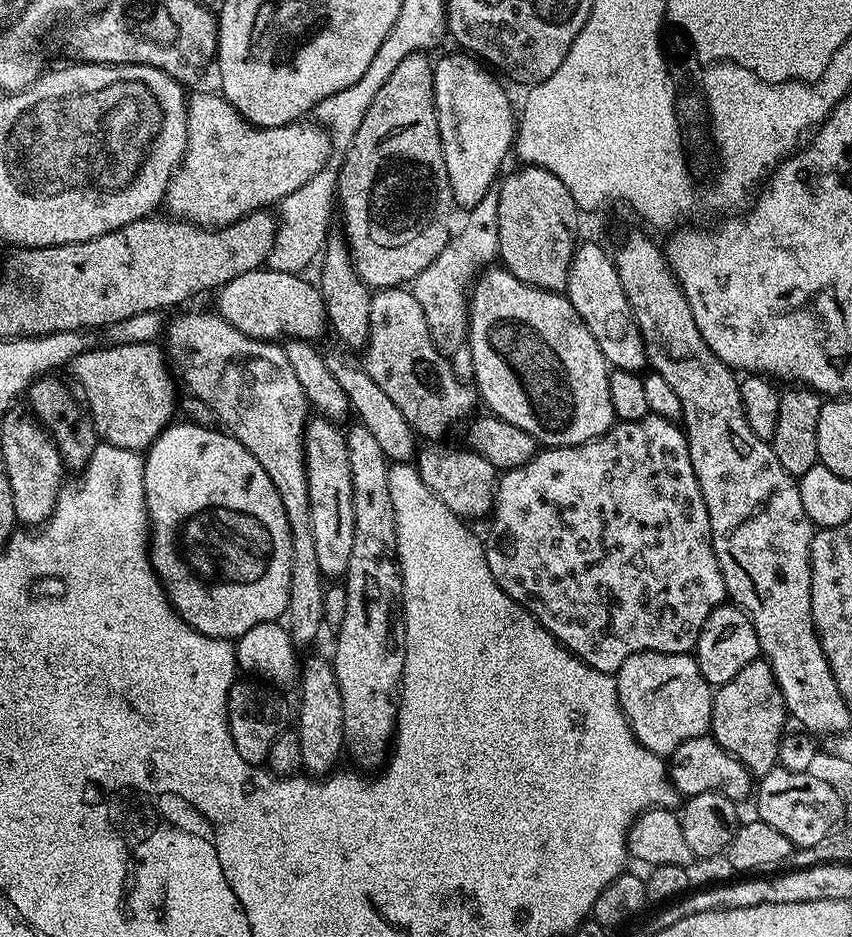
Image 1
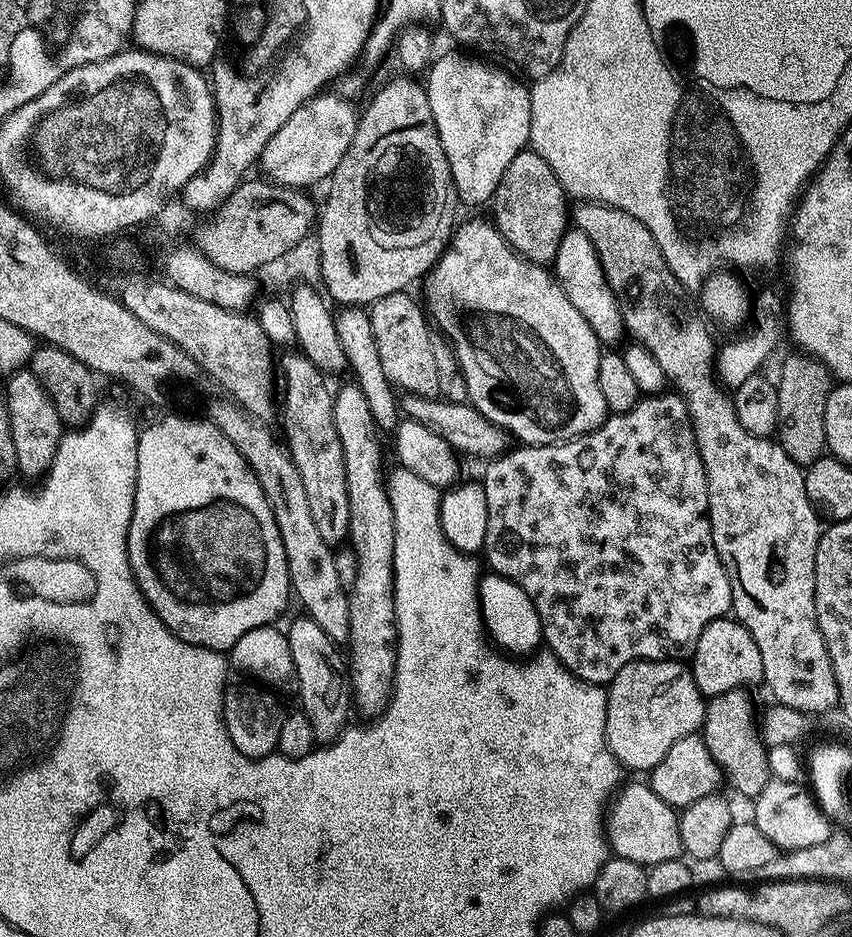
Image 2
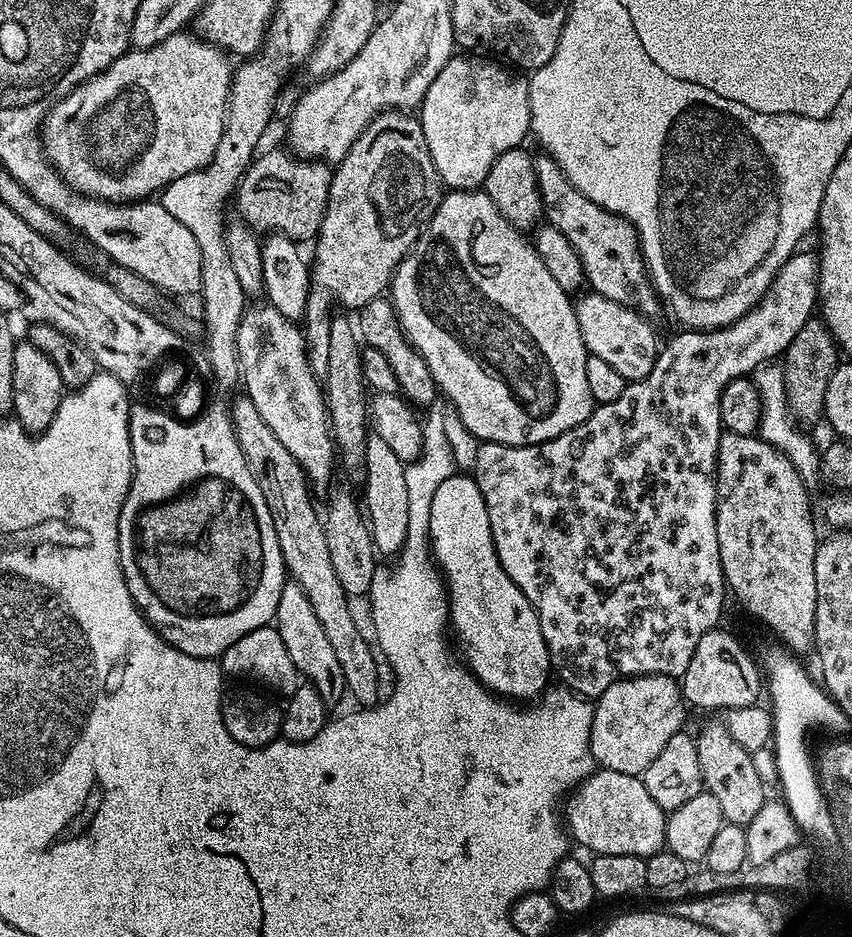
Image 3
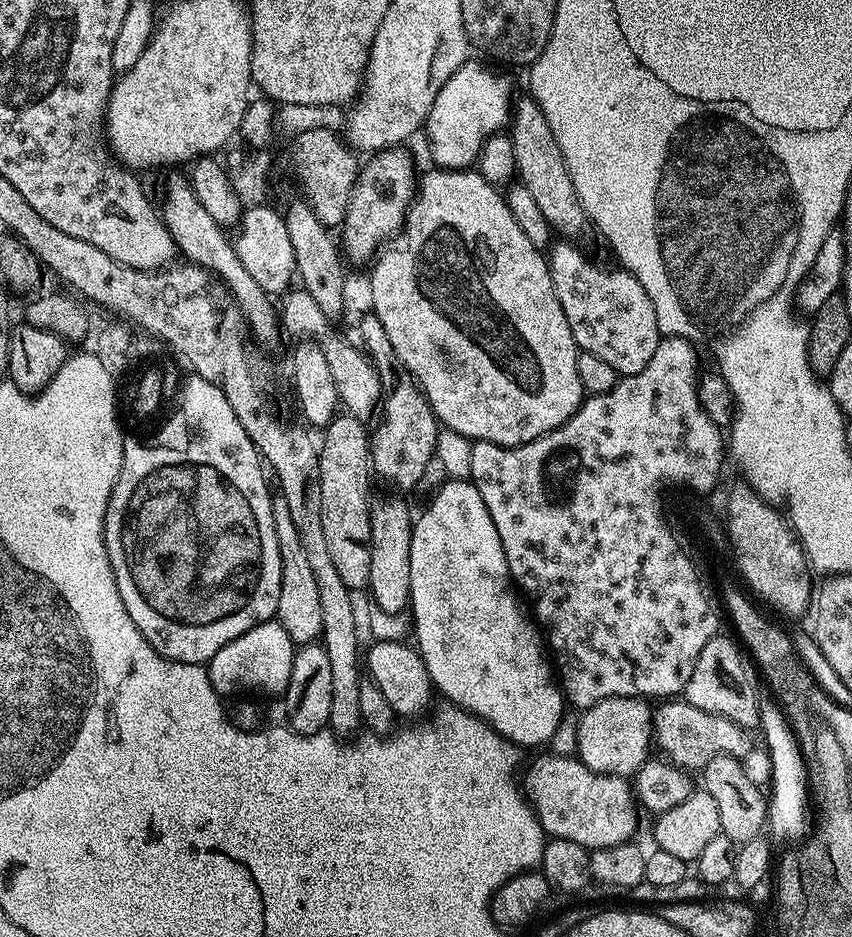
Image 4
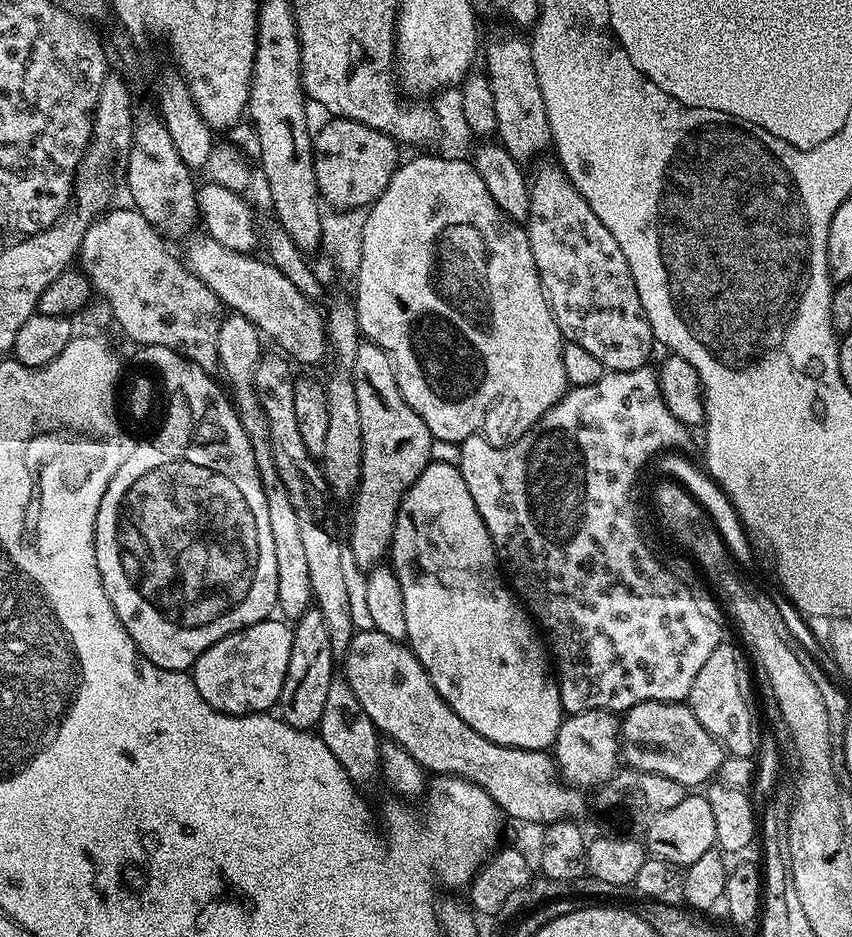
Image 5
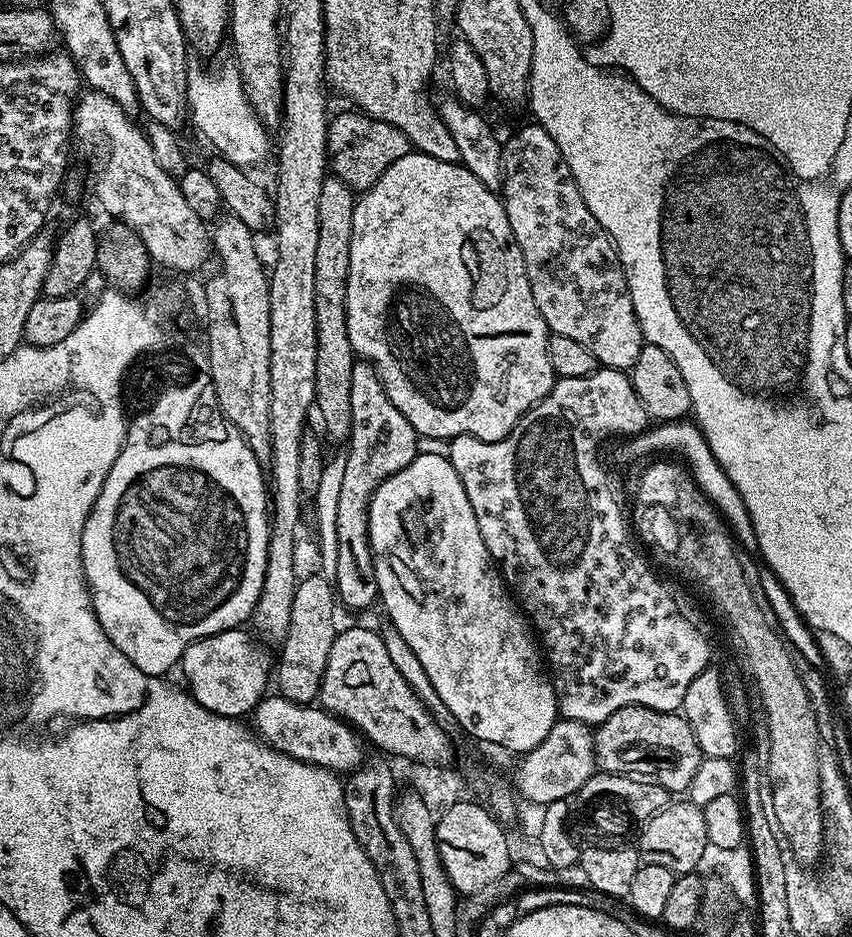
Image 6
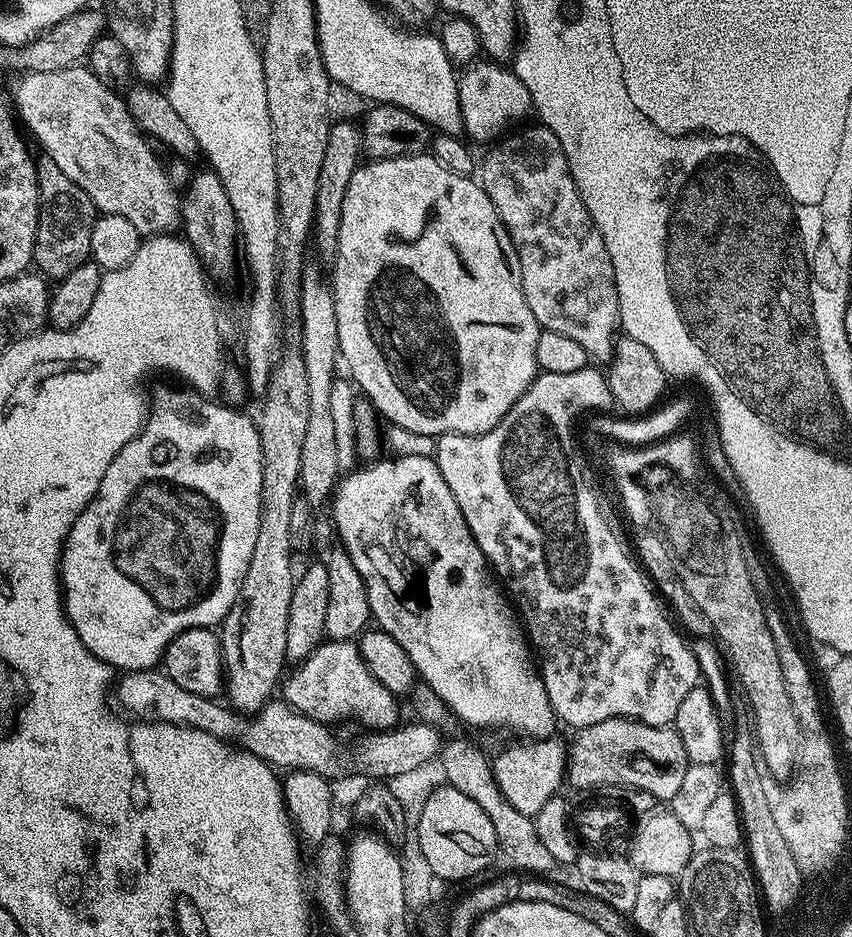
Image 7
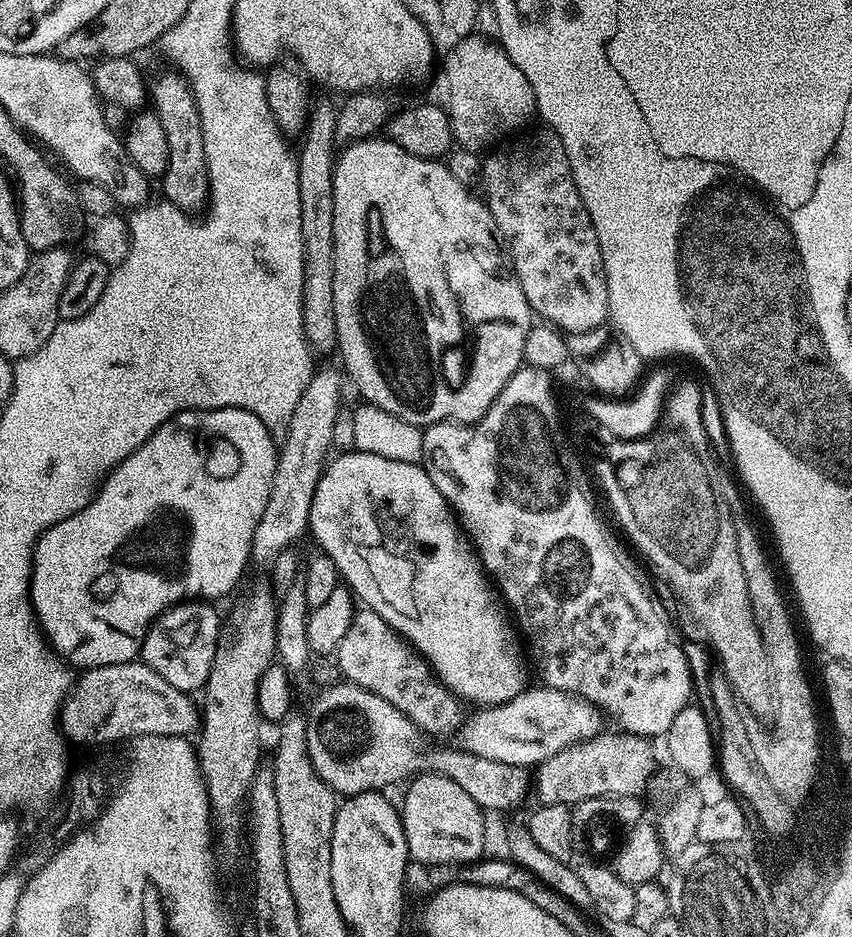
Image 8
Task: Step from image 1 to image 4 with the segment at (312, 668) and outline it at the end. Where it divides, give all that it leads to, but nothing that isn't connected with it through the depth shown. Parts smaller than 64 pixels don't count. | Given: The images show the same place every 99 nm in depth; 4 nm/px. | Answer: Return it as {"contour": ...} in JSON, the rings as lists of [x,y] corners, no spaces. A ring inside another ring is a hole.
{"contour":[[[273,495],[272,517],[274,534],[278,538],[278,558],[282,562],[282,582],[278,590],[278,610],[274,619],[282,626],[282,630],[286,630],[286,634],[290,634],[293,645],[319,641],[322,636],[322,601],[318,598],[318,582],[314,582],[306,546],[302,546],[300,531],[294,518],[290,518],[290,506],[286,506],[284,496]]]}

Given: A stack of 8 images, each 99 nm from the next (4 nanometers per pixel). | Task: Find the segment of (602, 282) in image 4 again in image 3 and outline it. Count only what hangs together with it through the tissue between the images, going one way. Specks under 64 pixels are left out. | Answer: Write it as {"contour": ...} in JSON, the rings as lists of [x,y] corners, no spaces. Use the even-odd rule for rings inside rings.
{"contour":[[[589,291],[587,295],[581,295],[581,300],[577,299],[575,306],[578,328],[582,330],[583,342],[589,353],[614,366],[614,370],[618,370],[626,382],[646,378],[646,374],[654,370],[658,351],[653,321],[597,292]]]}

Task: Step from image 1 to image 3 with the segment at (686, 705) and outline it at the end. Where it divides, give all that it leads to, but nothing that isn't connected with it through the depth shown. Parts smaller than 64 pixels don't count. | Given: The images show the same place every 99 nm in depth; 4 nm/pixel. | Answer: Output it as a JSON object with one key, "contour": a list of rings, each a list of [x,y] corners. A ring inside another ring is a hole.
{"contour":[[[630,676],[614,682],[594,700],[590,726],[593,761],[618,774],[643,777],[662,746],[685,727],[684,708],[682,684],[675,676]]]}

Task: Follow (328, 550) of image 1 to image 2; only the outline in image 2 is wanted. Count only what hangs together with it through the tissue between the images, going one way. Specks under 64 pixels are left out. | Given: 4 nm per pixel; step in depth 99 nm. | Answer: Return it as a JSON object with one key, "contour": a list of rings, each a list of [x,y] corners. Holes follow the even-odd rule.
{"contour":[[[298,350],[286,353],[281,360],[279,357],[278,368],[279,371],[280,368],[284,371],[284,432],[287,438],[285,438],[287,451],[301,474],[310,511],[322,538],[327,544],[343,545],[348,540],[350,526],[349,495],[346,493],[345,463],[342,459],[341,443],[334,427],[333,391],[331,387],[328,388],[325,375]]]}

